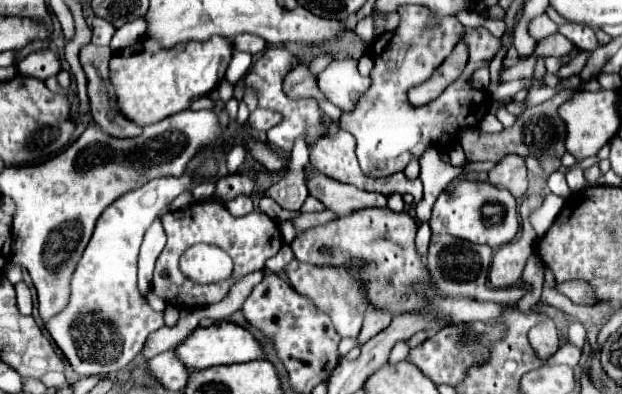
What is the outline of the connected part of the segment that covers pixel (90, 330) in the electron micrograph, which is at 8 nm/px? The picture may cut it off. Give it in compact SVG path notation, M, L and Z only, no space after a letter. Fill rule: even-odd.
M207 161L193 173L179 177L157 177L143 187L121 195L105 209L105 213L101 213L95 233L73 273L71 301L63 313L45 325L77 375L89 377L121 371L141 353L149 333L165 325L163 313L153 311L137 289L137 259L143 235L177 195L189 191L197 201L211 197L215 191L211 181L215 177L217 165Z

